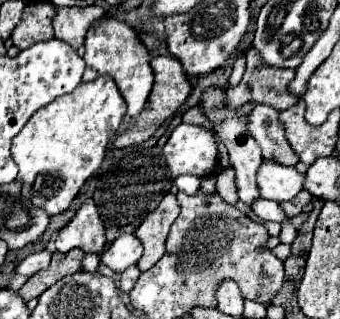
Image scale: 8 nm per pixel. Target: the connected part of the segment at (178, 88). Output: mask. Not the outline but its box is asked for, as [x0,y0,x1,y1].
[114,56,192,148]

